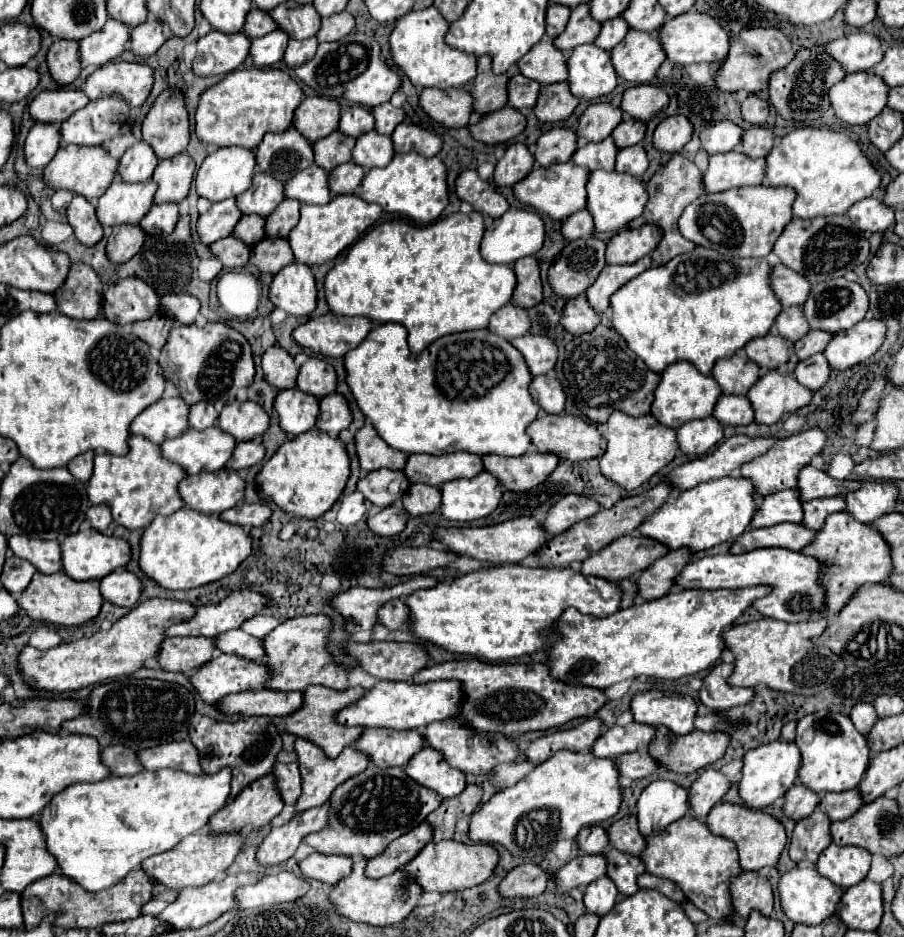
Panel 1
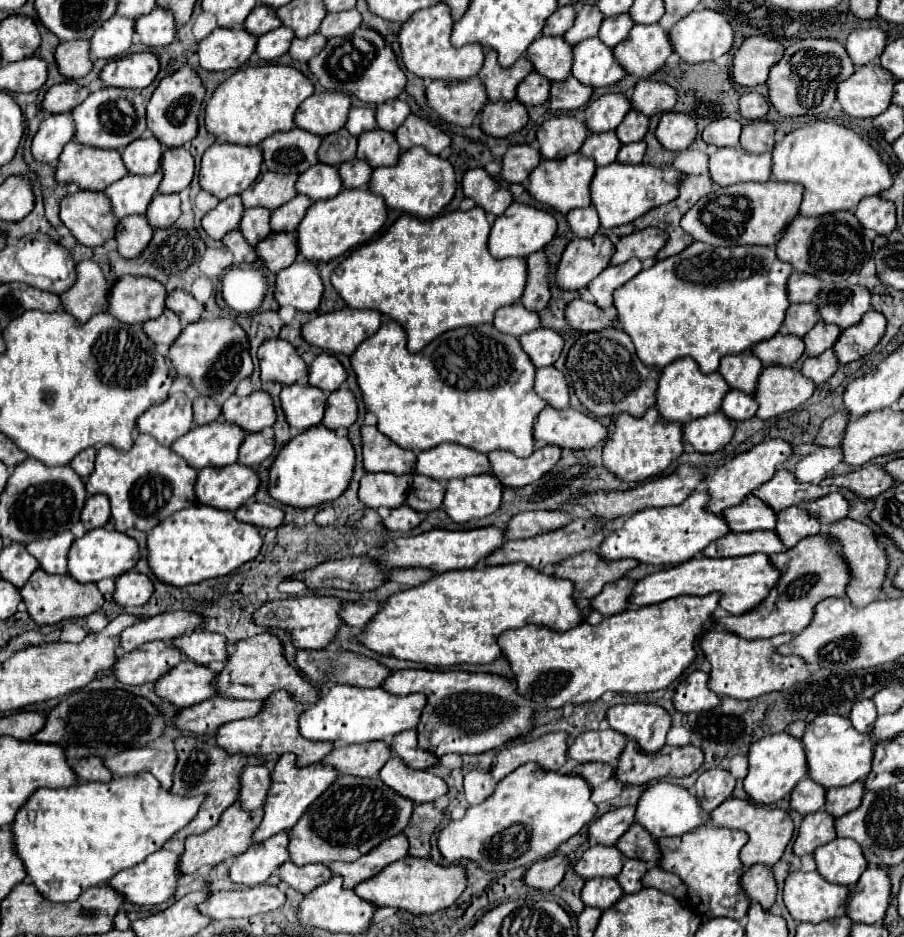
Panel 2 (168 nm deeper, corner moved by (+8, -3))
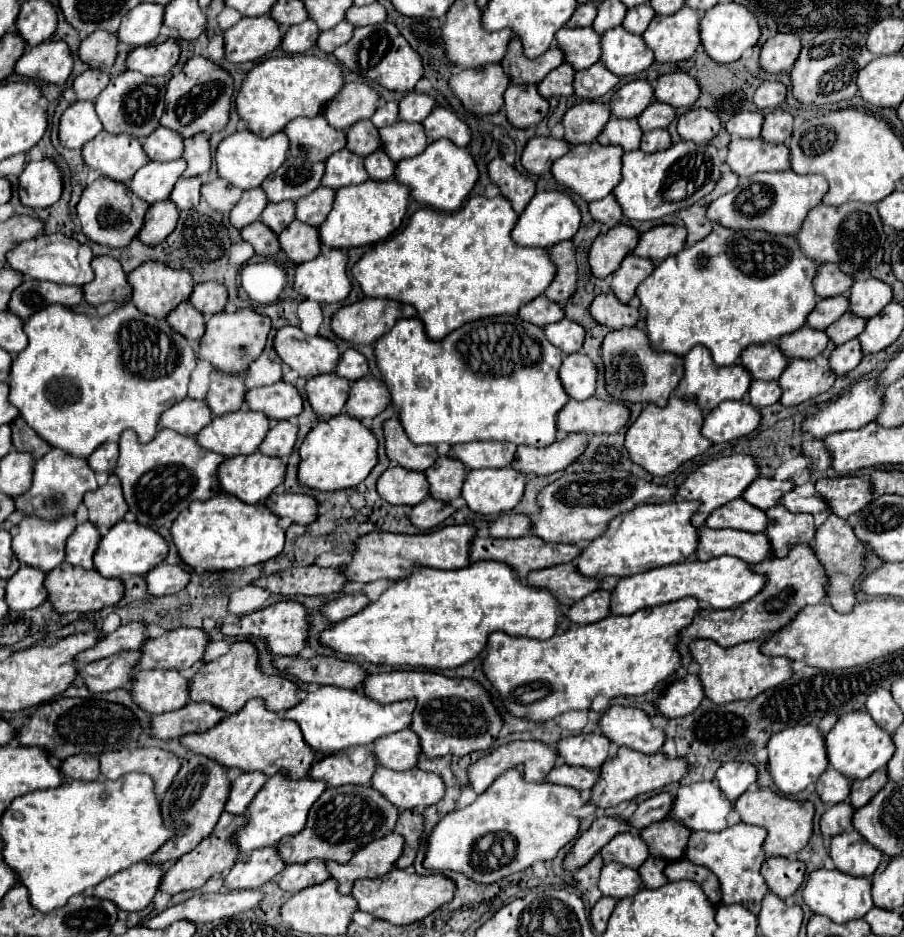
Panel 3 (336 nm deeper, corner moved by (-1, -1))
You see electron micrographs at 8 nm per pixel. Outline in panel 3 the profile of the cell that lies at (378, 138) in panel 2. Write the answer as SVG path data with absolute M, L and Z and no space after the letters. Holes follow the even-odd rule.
M397 121L393 125L379 129L383 149L389 153L393 161L401 161L407 157L415 157L417 153L425 151L427 137L421 123L405 123Z

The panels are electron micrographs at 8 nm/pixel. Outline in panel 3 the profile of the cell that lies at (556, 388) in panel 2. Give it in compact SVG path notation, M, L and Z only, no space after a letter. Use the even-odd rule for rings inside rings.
M583 353L565 355L559 377L571 399L583 401L595 393L597 369L595 363Z

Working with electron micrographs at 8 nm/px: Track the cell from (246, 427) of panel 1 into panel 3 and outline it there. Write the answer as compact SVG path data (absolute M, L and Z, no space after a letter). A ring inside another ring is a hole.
M277 381L267 387L257 387L247 391L245 399L251 411L265 413L271 421L283 421L297 417L303 411L303 397L295 385Z

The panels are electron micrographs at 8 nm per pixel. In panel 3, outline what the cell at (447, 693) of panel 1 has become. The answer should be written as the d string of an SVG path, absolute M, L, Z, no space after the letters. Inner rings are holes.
M319 687L311 693L307 693L307 697L303 701L299 701L295 707L287 709L281 717L299 723L299 727L303 731L303 739L313 751L329 755L329 753L337 753L341 749L369 745L369 743L349 743L349 741L375 741L381 735L389 735L389 733L407 729L411 723L413 709L415 709L415 699L381 705L353 689Z

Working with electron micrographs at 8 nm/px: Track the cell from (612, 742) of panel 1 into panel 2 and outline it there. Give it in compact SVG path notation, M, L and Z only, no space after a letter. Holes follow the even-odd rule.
M614 729L586 731L576 737L576 741L568 749L568 755L580 763L606 761L614 765L624 751L624 745L626 737L622 733L616 733Z

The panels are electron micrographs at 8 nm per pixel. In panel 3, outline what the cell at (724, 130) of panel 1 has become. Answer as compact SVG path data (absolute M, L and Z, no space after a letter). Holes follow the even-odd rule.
M739 113L727 121L727 131L741 137L759 137L761 125L763 125L763 113Z

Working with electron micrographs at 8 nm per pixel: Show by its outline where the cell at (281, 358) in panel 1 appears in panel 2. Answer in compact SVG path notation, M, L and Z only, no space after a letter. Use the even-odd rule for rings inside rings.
M268 339L258 349L260 379L264 383L274 381L282 385L294 385L304 381L308 375L308 365L300 359L298 351L282 339Z

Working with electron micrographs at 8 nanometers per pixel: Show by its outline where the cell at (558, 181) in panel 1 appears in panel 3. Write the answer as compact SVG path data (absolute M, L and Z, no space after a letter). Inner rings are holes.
M575 145L571 147L571 151L567 155L563 155L561 159L557 159L553 163L553 177L565 185L567 189L575 191L577 195L581 195L585 201L597 201L607 197L617 183L621 181L621 157L623 151L617 145Z

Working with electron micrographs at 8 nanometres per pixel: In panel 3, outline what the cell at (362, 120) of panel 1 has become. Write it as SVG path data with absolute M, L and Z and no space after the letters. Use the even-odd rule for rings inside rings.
M387 101L381 103L377 113L371 117L375 127L385 127L385 125L393 125L399 119L399 103L397 101Z

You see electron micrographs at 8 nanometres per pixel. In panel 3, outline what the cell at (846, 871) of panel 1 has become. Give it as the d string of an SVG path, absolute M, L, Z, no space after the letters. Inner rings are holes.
M845 831L831 841L829 849L835 867L847 875L871 877L881 863L881 851L877 851L859 831Z

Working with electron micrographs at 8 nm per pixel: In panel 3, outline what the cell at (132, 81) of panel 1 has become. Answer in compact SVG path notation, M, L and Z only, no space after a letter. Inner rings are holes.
M171 39L159 45L135 47L127 57L127 69L139 71L149 77L167 75L173 69L173 65L179 61L179 53L181 53L179 43Z

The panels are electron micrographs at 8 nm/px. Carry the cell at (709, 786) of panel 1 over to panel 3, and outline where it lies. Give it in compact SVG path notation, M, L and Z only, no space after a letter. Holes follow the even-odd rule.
M725 763L717 771L717 783L729 801L735 801L757 781L757 767L753 763Z

